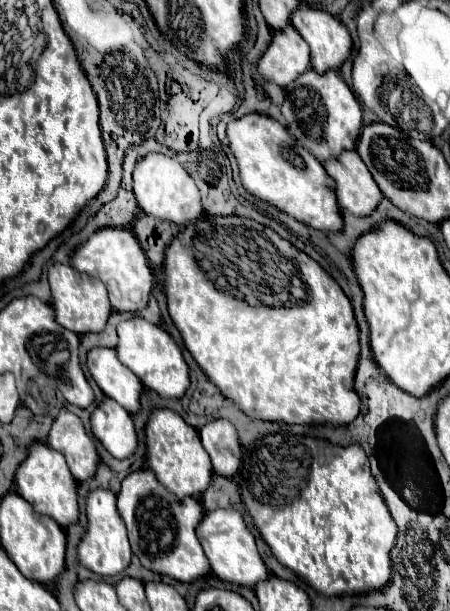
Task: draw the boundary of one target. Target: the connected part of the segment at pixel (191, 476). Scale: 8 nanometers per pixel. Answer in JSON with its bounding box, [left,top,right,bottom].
[145,409,213,497]

